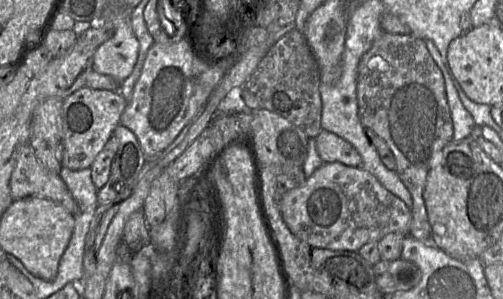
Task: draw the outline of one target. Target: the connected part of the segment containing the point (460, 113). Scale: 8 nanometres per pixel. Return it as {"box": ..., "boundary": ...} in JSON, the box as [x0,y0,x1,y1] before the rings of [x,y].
{"box":[425,40,475,141],"boundary":[[[425,40],[426,47],[444,77],[445,91],[453,123],[453,140],[460,141],[470,136],[475,127],[471,114],[463,106],[456,88],[453,85],[449,71],[446,69],[440,53],[431,40]]]}

